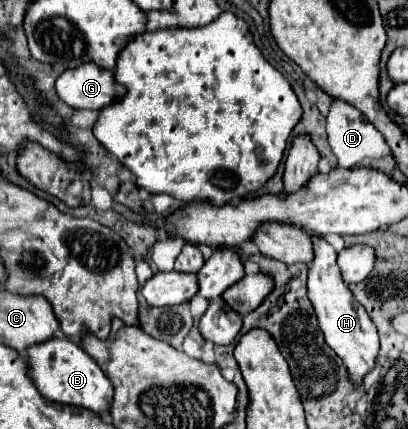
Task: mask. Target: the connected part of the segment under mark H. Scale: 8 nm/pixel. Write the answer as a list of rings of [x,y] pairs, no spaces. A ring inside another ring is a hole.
[[[319,235],[313,237],[313,251],[315,259],[309,265],[309,277],[307,277],[307,289],[309,289],[309,301],[313,303],[317,323],[325,335],[325,341],[329,347],[339,355],[343,365],[347,367],[349,381],[353,387],[361,387],[365,375],[375,367],[377,353],[379,353],[379,335],[369,319],[365,307],[355,301],[349,287],[343,283],[339,267],[337,267],[337,253],[333,247]]]

